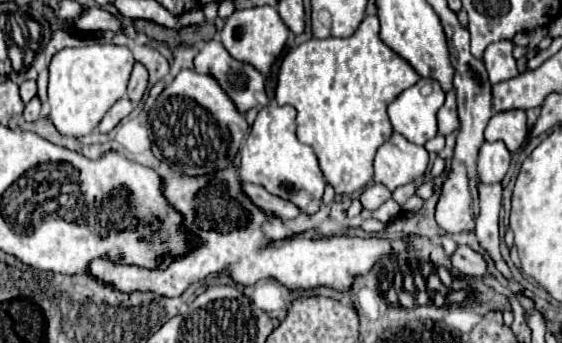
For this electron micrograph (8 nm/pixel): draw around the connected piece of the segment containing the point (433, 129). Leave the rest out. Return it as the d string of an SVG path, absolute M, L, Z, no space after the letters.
M419 79L417 85L405 89L391 105L389 119L393 131L417 145L437 135L437 111L445 101L445 93L435 79Z

